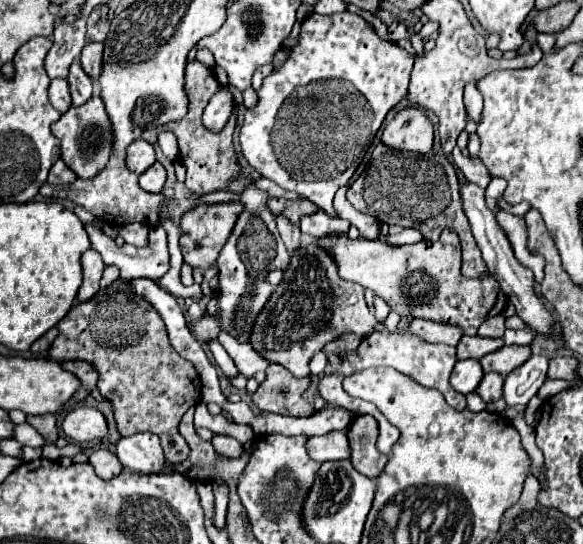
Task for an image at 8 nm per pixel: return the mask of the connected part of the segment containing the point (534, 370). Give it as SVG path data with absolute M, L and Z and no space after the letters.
M532 355L524 365L514 369L504 379L504 401L514 405L526 405L540 389L546 379L548 359L542 355Z

